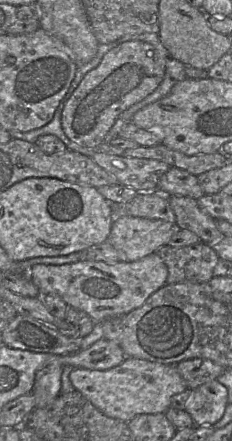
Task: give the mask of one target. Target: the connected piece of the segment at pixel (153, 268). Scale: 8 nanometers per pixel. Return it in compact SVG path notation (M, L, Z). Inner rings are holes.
M152 254L134 262L36 264L30 273L31 281L38 287L41 295L56 294L69 307L85 312L95 323L101 323L141 307L153 293L167 284L168 269L157 254Z

